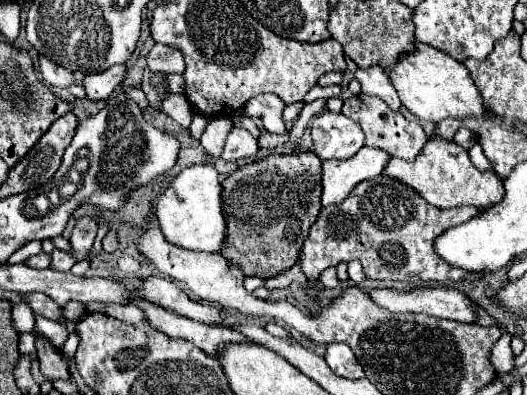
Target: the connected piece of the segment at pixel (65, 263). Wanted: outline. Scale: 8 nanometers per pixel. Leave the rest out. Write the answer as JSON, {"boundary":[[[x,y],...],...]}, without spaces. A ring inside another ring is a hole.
{"boundary":[[[53,249],[49,269],[53,269],[53,271],[69,271],[73,265],[75,265],[75,259],[69,253],[59,251],[59,249]]]}

